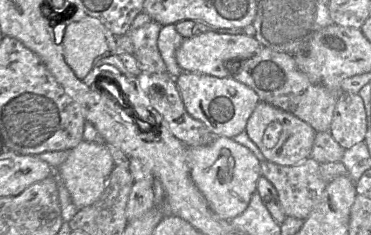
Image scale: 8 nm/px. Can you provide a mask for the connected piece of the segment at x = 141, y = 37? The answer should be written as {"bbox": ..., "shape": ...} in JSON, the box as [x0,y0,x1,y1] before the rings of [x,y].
{"bbox":[128,20,167,73],"shape":[[[150,20],[138,29],[130,29],[128,34],[133,44],[133,55],[142,70],[153,73],[167,72],[165,63],[158,49],[157,39],[161,25]]]}

